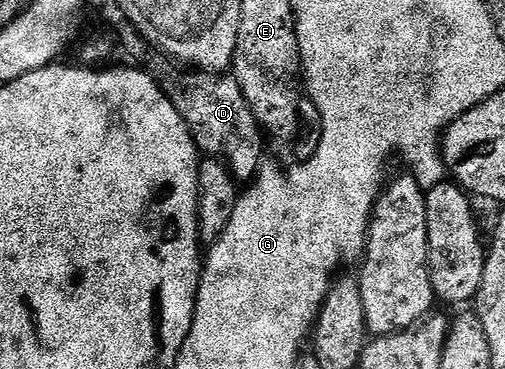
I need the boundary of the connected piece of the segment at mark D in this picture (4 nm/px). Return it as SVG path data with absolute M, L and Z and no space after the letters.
M196 70L194 74L188 77L187 87L170 88L169 94L173 105L181 113L181 117L187 123L187 128L191 131L195 143L204 156L222 159L236 180L250 181L254 179L265 159L263 156L265 136L253 109L249 109L249 101L245 99L241 85L231 73Z

